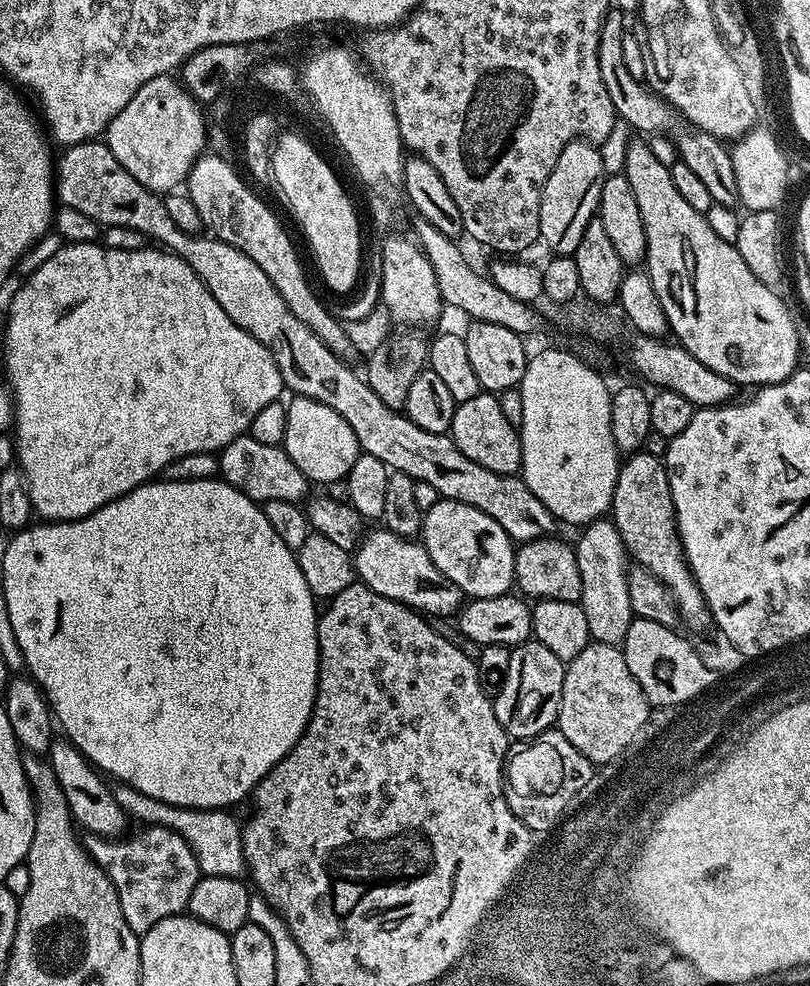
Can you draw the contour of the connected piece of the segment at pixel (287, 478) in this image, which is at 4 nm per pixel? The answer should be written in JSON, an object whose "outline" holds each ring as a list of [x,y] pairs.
{"outline":[[[245,434],[234,438],[234,442],[220,449],[218,459],[219,479],[225,480],[251,500],[257,502],[277,500],[294,504],[303,501],[309,495],[310,481],[306,474],[290,460],[281,445],[262,446],[262,442],[254,442],[252,436]]]}

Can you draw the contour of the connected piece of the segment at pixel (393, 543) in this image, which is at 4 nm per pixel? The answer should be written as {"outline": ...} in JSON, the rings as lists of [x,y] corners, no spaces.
{"outline":[[[383,526],[377,528],[377,532],[369,531],[361,539],[354,552],[354,572],[359,583],[374,590],[374,594],[382,594],[382,598],[405,604],[406,607],[429,617],[451,617],[461,607],[461,590],[441,574],[438,566],[434,566],[423,543],[415,539],[404,540]]]}

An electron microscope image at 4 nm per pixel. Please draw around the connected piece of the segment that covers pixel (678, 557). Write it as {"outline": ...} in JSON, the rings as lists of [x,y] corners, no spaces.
{"outline":[[[637,450],[621,463],[618,482],[614,486],[610,519],[616,525],[618,534],[622,534],[629,557],[667,586],[680,611],[681,621],[692,628],[709,627],[712,615],[684,557],[684,547],[676,529],[674,498],[670,494],[670,482],[661,457]]]}

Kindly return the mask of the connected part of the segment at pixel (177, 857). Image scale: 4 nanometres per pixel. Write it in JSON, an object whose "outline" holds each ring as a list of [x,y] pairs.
{"outline":[[[144,826],[139,830],[141,832],[129,831],[124,834],[129,836],[121,835],[119,838],[88,834],[83,837],[82,843],[89,858],[110,878],[118,894],[118,902],[122,906],[122,918],[126,918],[126,926],[130,926],[130,930],[134,930],[137,934],[143,934],[158,926],[162,918],[179,916],[187,909],[190,894],[194,894],[194,886],[199,882],[201,875],[190,846],[186,846],[184,839],[174,834],[174,830],[155,826]]]}

